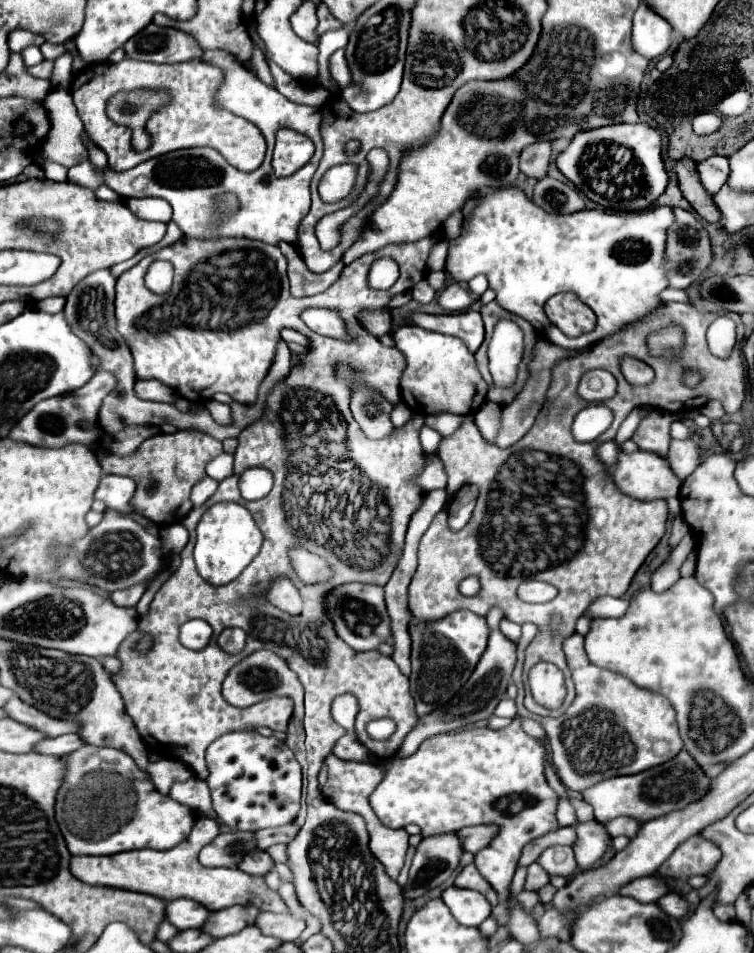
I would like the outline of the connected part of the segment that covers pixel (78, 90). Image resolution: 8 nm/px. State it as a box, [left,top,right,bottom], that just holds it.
[70,60,266,170]

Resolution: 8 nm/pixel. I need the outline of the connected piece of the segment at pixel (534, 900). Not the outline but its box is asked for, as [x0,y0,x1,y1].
[518,892,540,912]

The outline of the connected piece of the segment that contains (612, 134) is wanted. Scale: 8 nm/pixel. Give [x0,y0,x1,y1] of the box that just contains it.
[556,124,668,212]

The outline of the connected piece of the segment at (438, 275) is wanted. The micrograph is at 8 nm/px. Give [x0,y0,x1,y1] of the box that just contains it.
[428,270,446,290]

